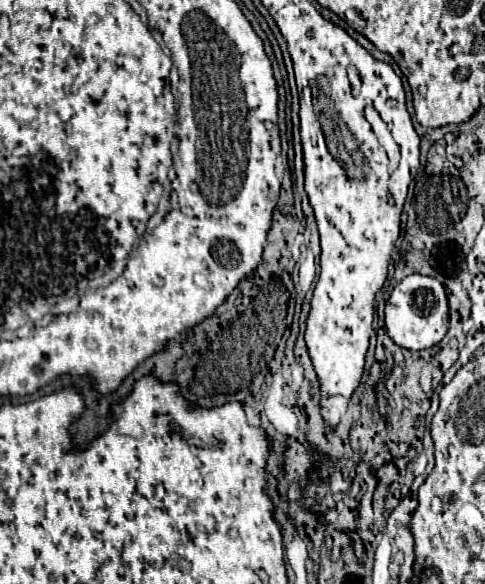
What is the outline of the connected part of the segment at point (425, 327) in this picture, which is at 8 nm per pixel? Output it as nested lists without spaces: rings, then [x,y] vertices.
[[[406,276],[386,302],[386,330],[390,338],[406,350],[424,350],[440,344],[448,330],[448,300],[444,286],[432,276]]]

